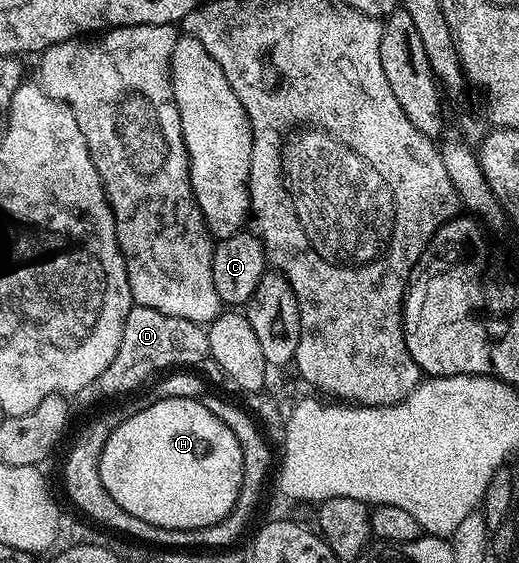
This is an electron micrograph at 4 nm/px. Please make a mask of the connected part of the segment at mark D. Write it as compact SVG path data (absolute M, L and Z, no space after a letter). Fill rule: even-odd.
M132 305L125 320L117 356L113 356L109 368L101 372L97 390L103 394L127 396L138 391L142 387L139 385L150 374L158 375L160 372L171 372L176 368L199 368L195 366L208 365L210 356L207 331L200 323L181 320L177 316L165 316L165 312L157 312L153 308Z

